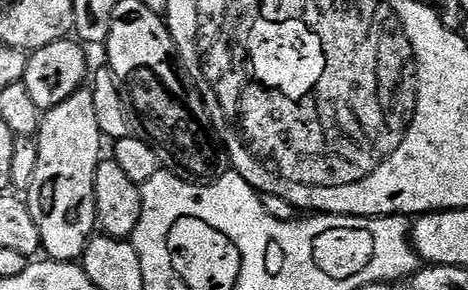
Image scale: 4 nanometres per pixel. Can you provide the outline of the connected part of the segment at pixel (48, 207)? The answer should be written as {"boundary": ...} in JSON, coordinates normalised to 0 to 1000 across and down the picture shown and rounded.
{"boundary":[[[171,310],[128,366],[105,376],[81,441],[77,614],[60,652],[64,734],[85,793],[88,866],[105,893],[167,903],[209,786],[201,603],[222,548],[222,472],[205,414],[197,314]]]}

